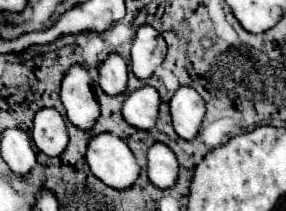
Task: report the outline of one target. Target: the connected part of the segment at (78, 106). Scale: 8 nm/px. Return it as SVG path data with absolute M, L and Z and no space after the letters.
M72 64L62 80L60 100L66 108L68 120L82 130L90 130L98 120L98 102L92 92L92 80L82 64Z

